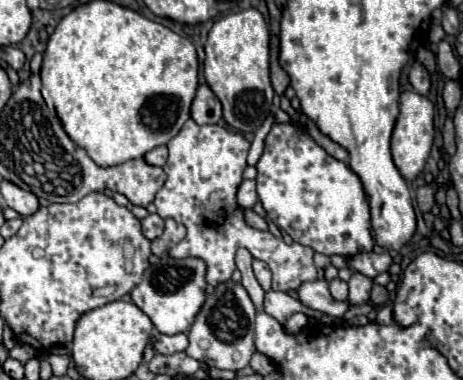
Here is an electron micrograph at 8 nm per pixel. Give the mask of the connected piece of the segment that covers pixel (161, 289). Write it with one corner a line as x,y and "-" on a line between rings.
161,259
157,267
149,267
137,287
131,291
131,301
151,319
157,331
165,335
183,333
193,323
197,309
205,301
205,263
197,259

